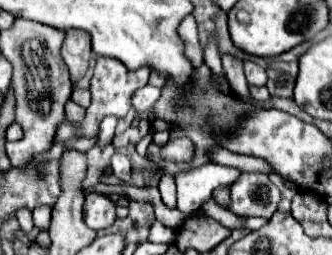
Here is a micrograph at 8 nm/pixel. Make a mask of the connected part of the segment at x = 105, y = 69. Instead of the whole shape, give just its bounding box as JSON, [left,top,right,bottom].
[53,57,149,143]

